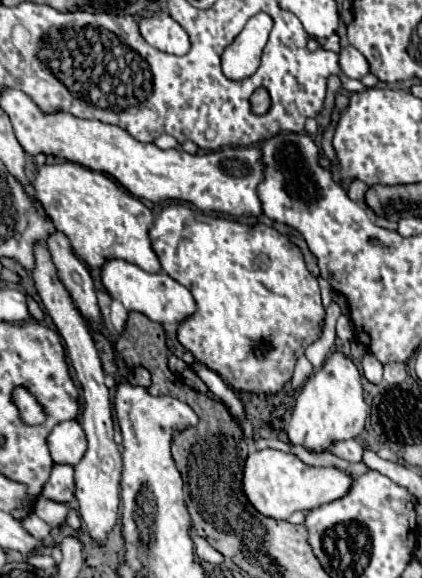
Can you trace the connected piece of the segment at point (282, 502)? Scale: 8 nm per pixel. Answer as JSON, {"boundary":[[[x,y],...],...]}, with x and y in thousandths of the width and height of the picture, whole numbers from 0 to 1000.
{"boundary":[[[597,779],[578,803],[573,848],[588,869],[626,893],[682,900],[701,882],[744,882],[773,869],[810,862],[829,848],[839,827],[796,810],[739,810],[711,792],[664,779]]]}

